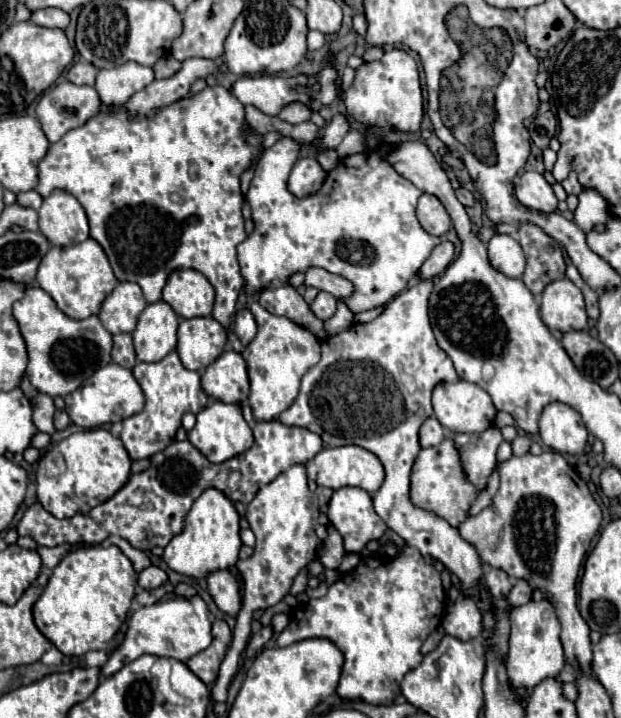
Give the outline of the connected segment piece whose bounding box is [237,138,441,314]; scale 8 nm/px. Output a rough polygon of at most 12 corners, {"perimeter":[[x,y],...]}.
{"perimeter":[[281,138],[247,192],[245,290],[319,266],[353,314],[407,288],[441,238],[373,148],[317,194],[287,190]]}

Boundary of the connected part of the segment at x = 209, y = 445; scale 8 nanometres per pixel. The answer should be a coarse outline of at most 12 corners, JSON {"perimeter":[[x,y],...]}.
{"perimeter":[[211,402],[187,440],[213,464],[253,446],[237,404]]}

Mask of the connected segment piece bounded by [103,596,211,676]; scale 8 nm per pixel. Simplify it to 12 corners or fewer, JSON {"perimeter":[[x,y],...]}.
{"perimeter":[[199,596],[159,600],[127,620],[111,676],[143,654],[187,662],[211,644]]}

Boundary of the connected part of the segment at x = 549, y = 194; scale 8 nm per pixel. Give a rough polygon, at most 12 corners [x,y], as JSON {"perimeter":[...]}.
{"perimeter":[[525,172],[517,200],[539,212],[555,212],[557,196],[539,172]]}

